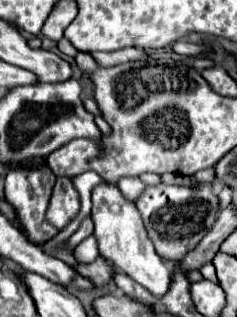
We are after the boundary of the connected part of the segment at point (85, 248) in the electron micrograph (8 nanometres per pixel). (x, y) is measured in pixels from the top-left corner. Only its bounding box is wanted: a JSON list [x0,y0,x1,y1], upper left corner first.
[74,236,100,264]

